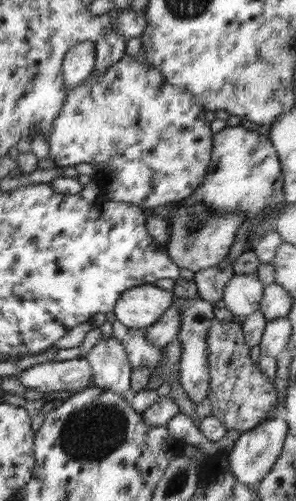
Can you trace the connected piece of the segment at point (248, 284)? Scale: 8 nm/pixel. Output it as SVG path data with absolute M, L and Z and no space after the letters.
M234 274L225 285L222 299L225 301L227 309L233 313L234 317L244 320L247 316L253 315L260 310L261 298L263 298L265 285L257 280L256 274Z

